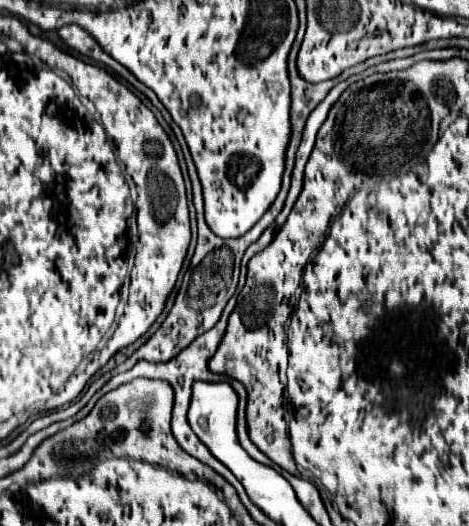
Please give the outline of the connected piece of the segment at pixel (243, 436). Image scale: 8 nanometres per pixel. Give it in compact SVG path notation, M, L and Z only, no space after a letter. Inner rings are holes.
M243 413L239 415L239 441L241 441L243 449L245 449L255 461L259 461L259 463L263 463L263 465L273 465L277 471L281 469L277 463L273 463L267 455L263 455L263 453L251 443L251 439L249 439L249 435L247 435L247 421L245 421L245 415L243 415Z

